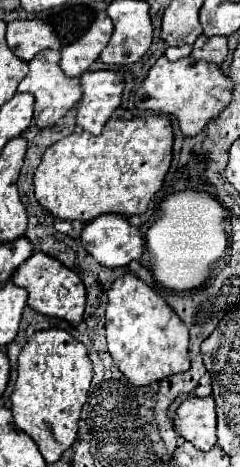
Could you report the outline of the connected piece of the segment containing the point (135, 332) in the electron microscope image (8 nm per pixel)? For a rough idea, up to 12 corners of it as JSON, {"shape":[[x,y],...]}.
{"shape":[[134,274],[108,292],[106,340],[134,386],[190,368],[186,326]]}

